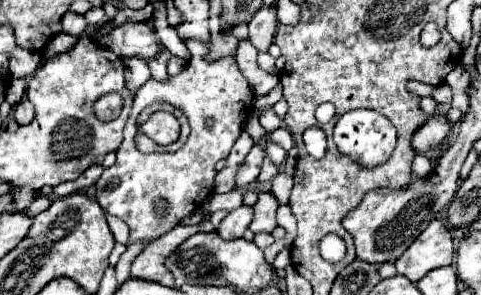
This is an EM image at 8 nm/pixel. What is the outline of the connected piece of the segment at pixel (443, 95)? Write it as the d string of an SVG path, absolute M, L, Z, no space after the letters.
M443 83L443 85L439 85L439 87L433 91L431 97L433 97L437 103L451 103L451 95L453 95L451 87L449 87L447 83Z

